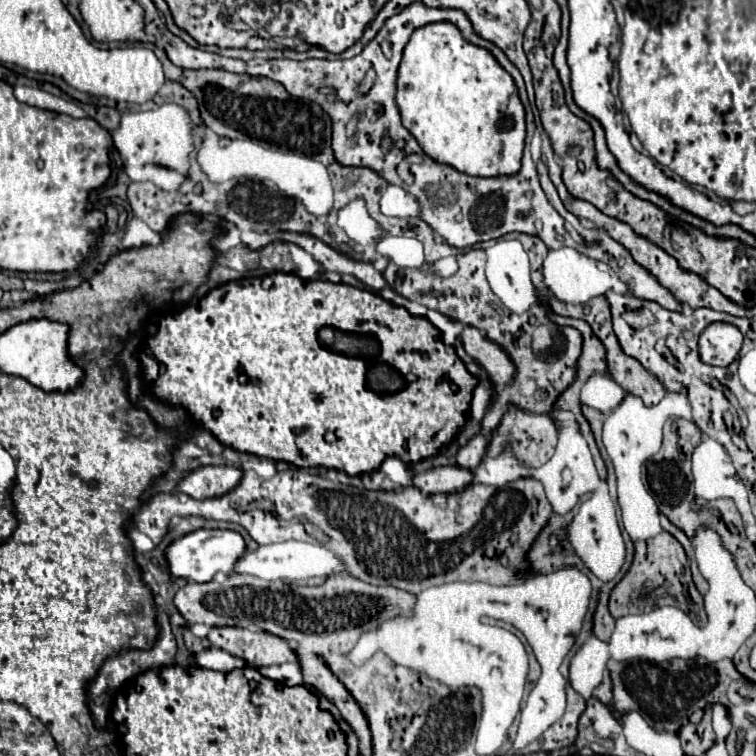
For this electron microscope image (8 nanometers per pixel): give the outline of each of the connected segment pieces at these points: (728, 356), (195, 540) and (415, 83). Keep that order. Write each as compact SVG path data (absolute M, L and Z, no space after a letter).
M710 323L700 335L700 357L708 365L726 367L742 347L742 333L730 323Z
M224 529L192 531L192 533L184 535L182 539L174 541L166 549L166 557L170 563L172 575L180 577L180 579L190 579L196 583L210 581L218 571L222 571L224 575L232 575L238 559L242 559L244 553L246 553L246 543L244 543L242 535L236 531L224 531Z
M436 21L414 29L398 67L396 103L402 115L402 125L414 135L422 151L438 163L448 163L458 171L476 177L512 175L520 169L526 113L516 83L490 51L466 41L454 23Z

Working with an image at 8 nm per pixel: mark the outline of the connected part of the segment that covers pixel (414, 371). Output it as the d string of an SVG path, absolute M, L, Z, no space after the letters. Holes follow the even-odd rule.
M268 273L260 277L232 281L222 287L212 289L204 299L200 299L198 305L186 307L180 313L160 317L158 331L156 335L150 337L150 351L144 357L144 381L150 383L150 391L158 399L164 399L170 405L180 405L188 409L192 417L200 425L204 425L204 429L208 429L218 441L222 441L224 445L232 449L266 457L272 461L284 461L296 467L338 469L348 475L374 473L382 465L382 461L392 455L398 457L402 463L412 465L412 463L418 463L422 459L442 453L448 447L448 443L458 435L458 431L466 425L470 417L472 391L478 385L478 379L460 361L456 349L442 343L440 331L426 317L414 317L408 313L406 307L398 307L366 289L358 289L358 287L344 285L344 283L330 283L324 279L306 281L294 273ZM322 327L334 327L342 335L348 335L352 339L352 345L356 343L356 349L322 345L318 339L318 329ZM240 375L244 375L246 381L240 381ZM214 409L220 409L218 417L214 417L212 413Z

